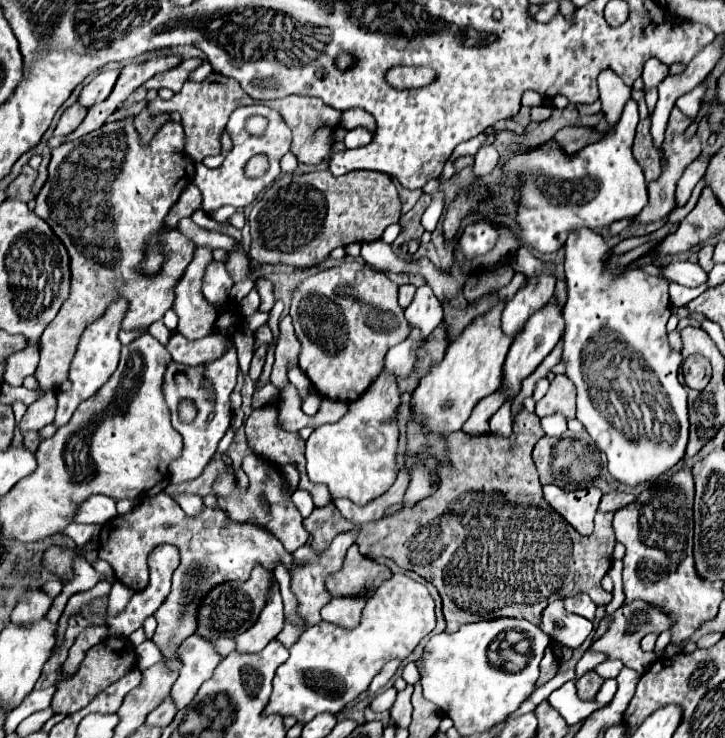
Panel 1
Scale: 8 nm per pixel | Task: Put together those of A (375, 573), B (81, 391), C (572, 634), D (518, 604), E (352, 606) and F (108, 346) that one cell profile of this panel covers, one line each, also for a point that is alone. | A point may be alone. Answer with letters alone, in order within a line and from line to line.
A
B F
C
D
E

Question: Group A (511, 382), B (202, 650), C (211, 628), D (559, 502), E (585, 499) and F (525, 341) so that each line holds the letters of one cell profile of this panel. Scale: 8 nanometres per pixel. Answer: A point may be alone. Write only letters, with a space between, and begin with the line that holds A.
A F
B
C
D E

